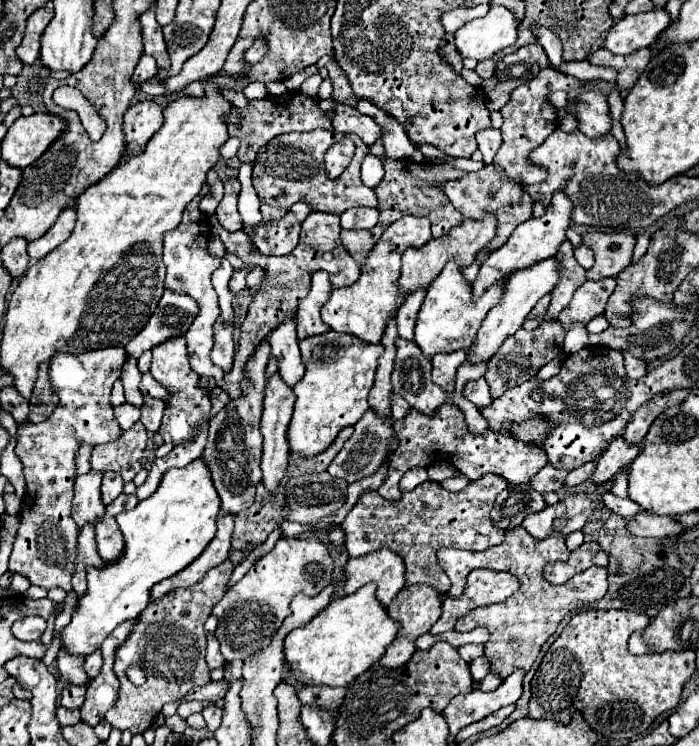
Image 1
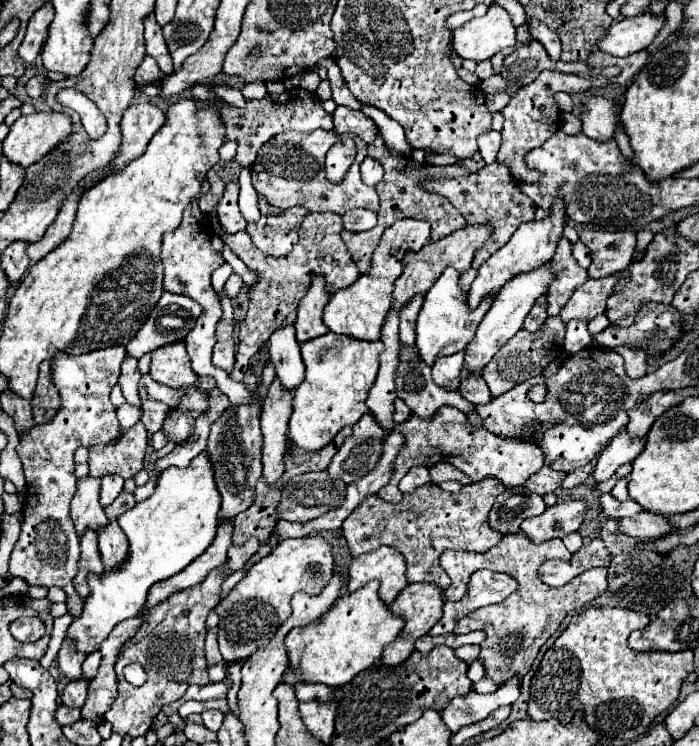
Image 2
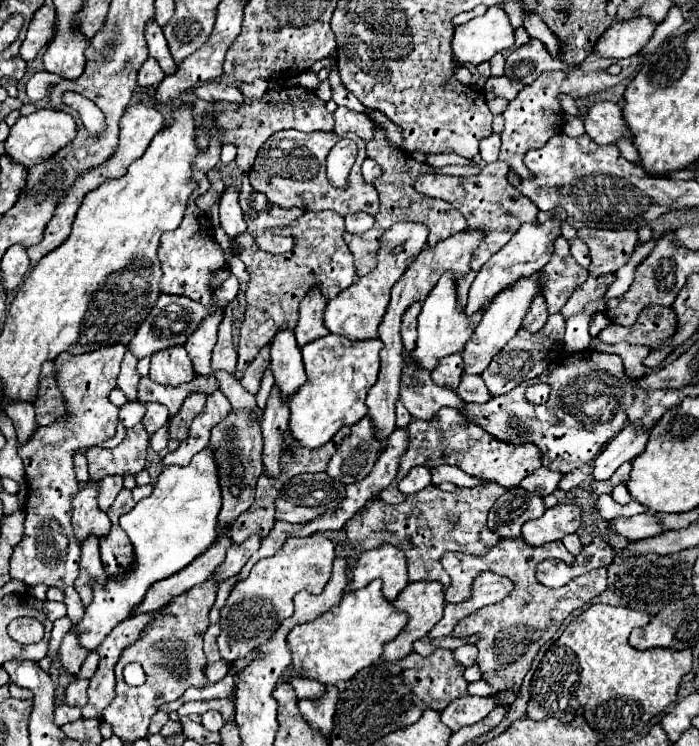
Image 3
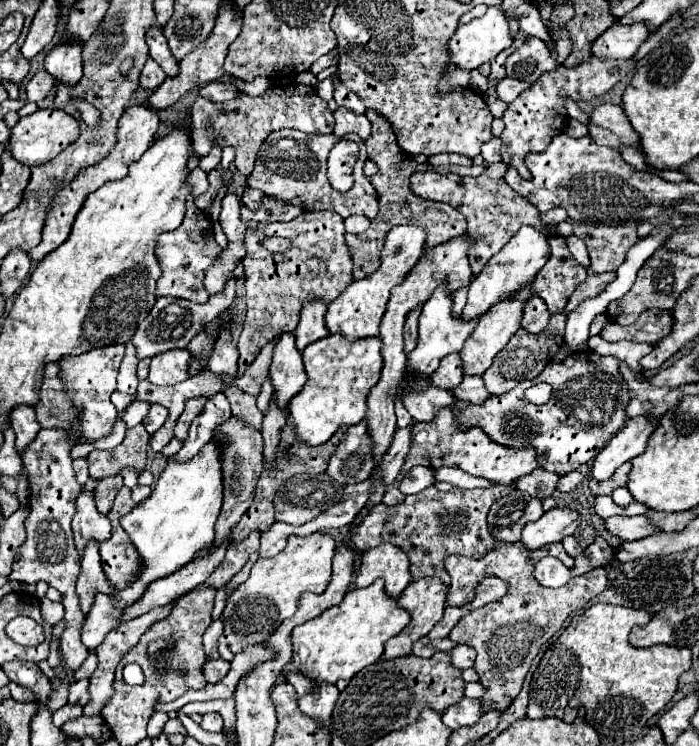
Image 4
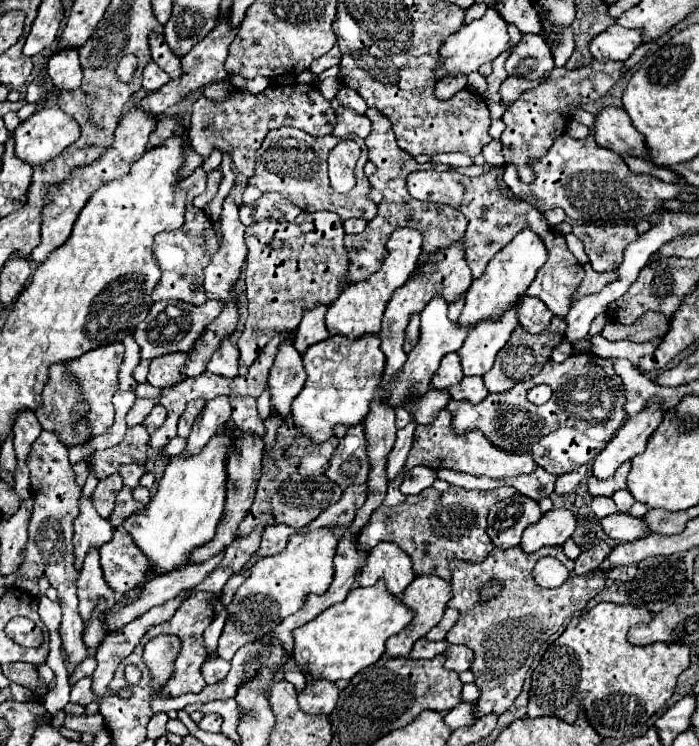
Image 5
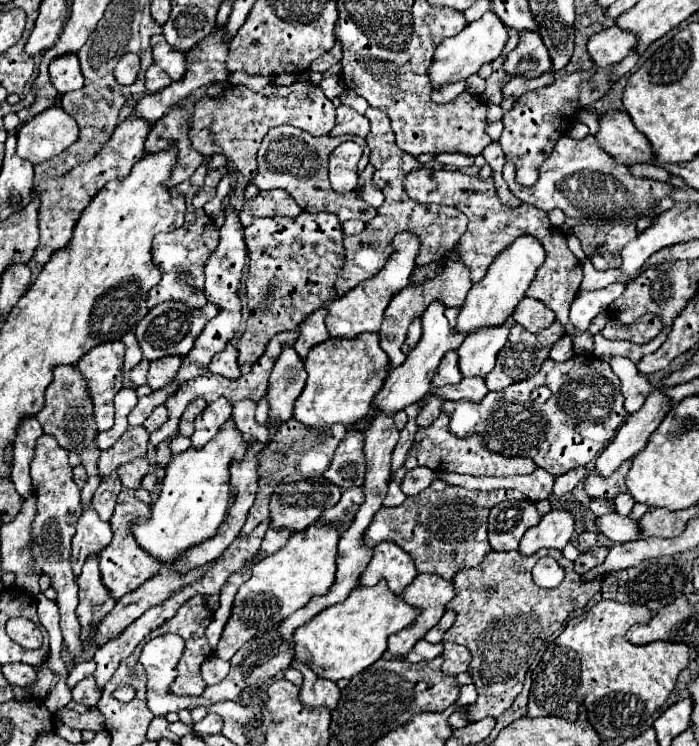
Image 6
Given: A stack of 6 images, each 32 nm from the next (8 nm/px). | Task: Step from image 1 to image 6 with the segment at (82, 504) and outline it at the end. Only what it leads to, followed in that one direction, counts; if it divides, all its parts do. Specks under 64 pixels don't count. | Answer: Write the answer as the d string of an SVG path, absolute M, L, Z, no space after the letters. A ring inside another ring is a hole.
M90 504L82 506L82 516L76 522L76 534L72 538L72 568L80 574L84 560L90 554L98 554L112 540L112 528L108 522L96 516Z

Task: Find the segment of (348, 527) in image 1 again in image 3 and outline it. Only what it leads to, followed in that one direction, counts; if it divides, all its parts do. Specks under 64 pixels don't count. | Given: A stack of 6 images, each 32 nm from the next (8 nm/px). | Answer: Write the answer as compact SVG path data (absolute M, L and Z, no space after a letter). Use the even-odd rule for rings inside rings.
M486 480L476 488L458 488L456 492L442 492L438 486L430 484L410 496L400 504L384 504L380 498L370 498L346 524L344 532L356 554L374 550L382 544L392 544L406 554L408 560L408 578L410 582L436 580L448 588L450 578L440 564L444 552L466 552L484 556L492 546L500 542L486 526L486 516L500 494L506 488Z

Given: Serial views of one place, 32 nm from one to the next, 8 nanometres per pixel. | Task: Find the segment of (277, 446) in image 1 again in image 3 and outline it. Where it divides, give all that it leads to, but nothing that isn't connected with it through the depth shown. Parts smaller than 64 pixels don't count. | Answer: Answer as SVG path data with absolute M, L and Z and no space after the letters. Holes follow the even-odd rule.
M274 384L262 414L262 436L264 436L262 460L268 478L278 478L282 472L280 456L282 456L284 432L288 430L288 420L290 420L290 398L284 398Z

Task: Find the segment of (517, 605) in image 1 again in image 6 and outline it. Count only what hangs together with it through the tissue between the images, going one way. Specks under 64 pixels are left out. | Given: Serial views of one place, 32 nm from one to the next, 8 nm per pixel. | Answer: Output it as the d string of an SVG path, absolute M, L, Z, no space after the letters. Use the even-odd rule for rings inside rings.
M548 548L536 552L536 556L520 556L520 550L492 550L476 568L456 572L456 596L446 604L448 610L456 612L456 622L444 634L444 640L464 644L472 652L468 672L472 674L478 690L478 700L468 706L468 718L472 722L486 716L498 718L506 708L512 706L544 640L552 636L572 612L582 610L600 588L602 580L582 580L582 576L574 572L572 562L562 556L562 550ZM542 556L554 556L554 560L566 570L566 578L560 586L546 590L532 582L530 572Z

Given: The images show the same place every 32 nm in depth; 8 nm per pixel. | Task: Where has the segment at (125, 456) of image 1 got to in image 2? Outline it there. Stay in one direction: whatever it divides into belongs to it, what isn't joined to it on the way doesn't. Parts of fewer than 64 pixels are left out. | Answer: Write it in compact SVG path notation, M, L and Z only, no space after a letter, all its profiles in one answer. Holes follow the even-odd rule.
M142 422L134 424L122 434L116 444L100 444L90 448L90 474L118 474L124 480L134 478L142 470L142 460L146 454L148 434Z

